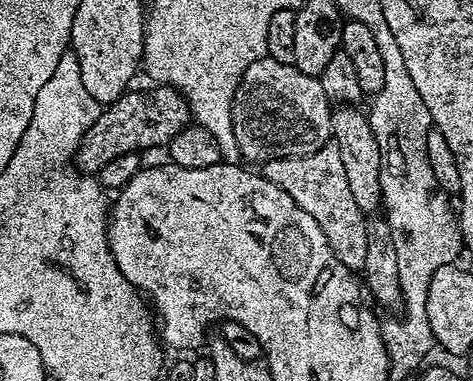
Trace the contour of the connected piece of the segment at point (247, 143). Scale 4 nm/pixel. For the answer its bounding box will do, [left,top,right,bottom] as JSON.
[233,55,333,161]

